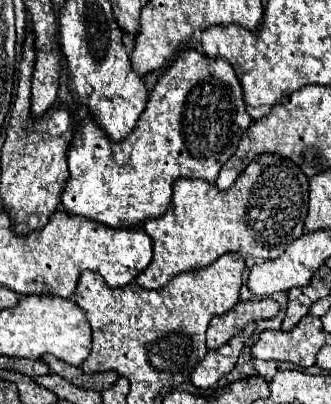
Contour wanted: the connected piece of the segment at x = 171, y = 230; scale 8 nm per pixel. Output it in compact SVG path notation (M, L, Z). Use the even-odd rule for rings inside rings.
M260 154L226 192L206 180L180 178L174 184L168 212L144 222L144 230L154 244L154 256L148 268L136 276L136 282L142 288L158 290L178 272L204 268L226 252L274 260L304 234L306 212L308 178L292 160L280 154Z

